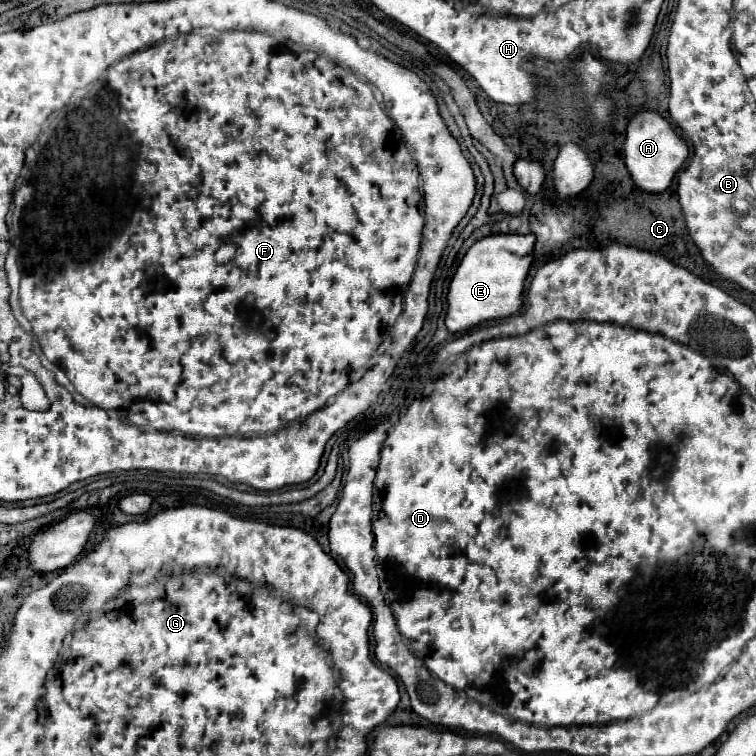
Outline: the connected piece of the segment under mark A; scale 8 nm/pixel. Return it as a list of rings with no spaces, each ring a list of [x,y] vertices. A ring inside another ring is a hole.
[[[639,111],[627,123],[625,131],[625,167],[629,169],[635,185],[649,193],[661,193],[671,185],[671,179],[681,169],[689,155],[687,143],[677,135],[671,123],[657,111]]]

